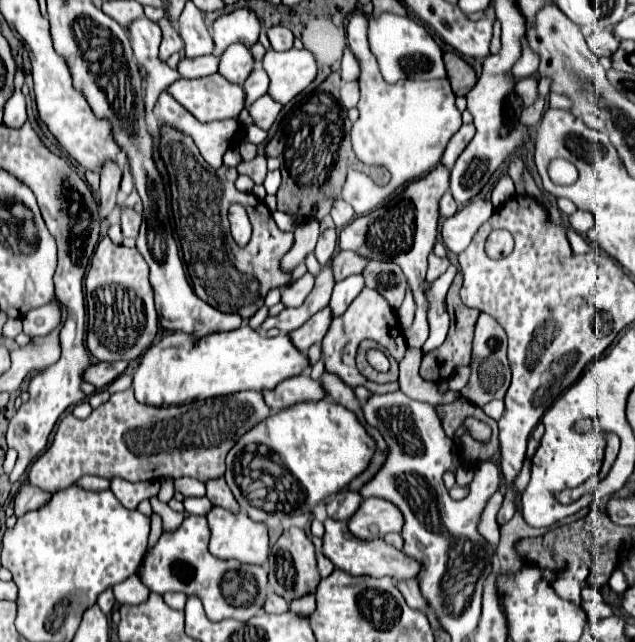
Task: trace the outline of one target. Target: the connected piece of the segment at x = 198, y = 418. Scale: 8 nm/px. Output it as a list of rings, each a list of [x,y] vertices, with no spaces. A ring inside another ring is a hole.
[[[129,388],[111,394],[111,398],[85,420],[67,414],[55,432],[51,448],[31,464],[29,482],[47,492],[67,488],[85,474],[103,478],[121,476],[129,482],[167,476],[189,476],[199,482],[209,482],[223,476],[225,456],[233,442],[269,414],[271,410],[263,402],[263,396],[253,390],[183,406],[153,408],[139,404]]]

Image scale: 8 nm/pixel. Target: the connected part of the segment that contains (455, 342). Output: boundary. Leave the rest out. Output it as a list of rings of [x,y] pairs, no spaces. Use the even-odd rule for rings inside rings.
[[[459,272],[447,292],[447,310],[449,310],[449,316],[451,316],[451,328],[449,328],[449,336],[447,340],[443,342],[441,348],[437,350],[431,350],[425,358],[423,358],[423,368],[421,368],[421,376],[425,380],[433,380],[433,382],[439,382],[441,378],[447,380],[459,366],[469,366],[471,362],[471,342],[473,342],[473,328],[475,328],[475,322],[479,318],[479,312],[475,308],[467,308],[461,298],[459,298],[459,288],[461,288],[461,282],[463,282],[463,274]]]

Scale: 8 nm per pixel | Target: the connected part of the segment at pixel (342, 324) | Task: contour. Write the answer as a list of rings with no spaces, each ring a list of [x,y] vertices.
[[[363,288],[361,294],[351,302],[351,306],[345,310],[343,316],[335,318],[325,334],[325,338],[321,340],[321,354],[323,354],[323,362],[325,362],[325,370],[327,372],[333,372],[337,374],[345,384],[349,386],[363,386],[361,382],[365,382],[367,378],[357,370],[355,366],[355,352],[357,352],[357,346],[361,340],[365,338],[371,338],[375,342],[379,342],[383,348],[389,350],[391,356],[395,356],[397,360],[403,358],[405,350],[407,350],[407,344],[405,344],[405,338],[399,334],[395,336],[395,326],[391,324],[395,322],[397,326],[397,316],[395,312],[391,310],[391,306],[385,302],[385,298],[379,296],[377,290],[371,290],[371,288]]]

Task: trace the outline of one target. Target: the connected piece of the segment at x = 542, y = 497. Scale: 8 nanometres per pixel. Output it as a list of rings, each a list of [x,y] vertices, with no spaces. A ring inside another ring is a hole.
[[[541,464],[531,466],[531,480],[523,492],[523,518],[529,526],[543,528],[553,526],[565,516],[579,510],[579,504],[559,504],[557,498],[549,498],[549,486],[541,482]]]

